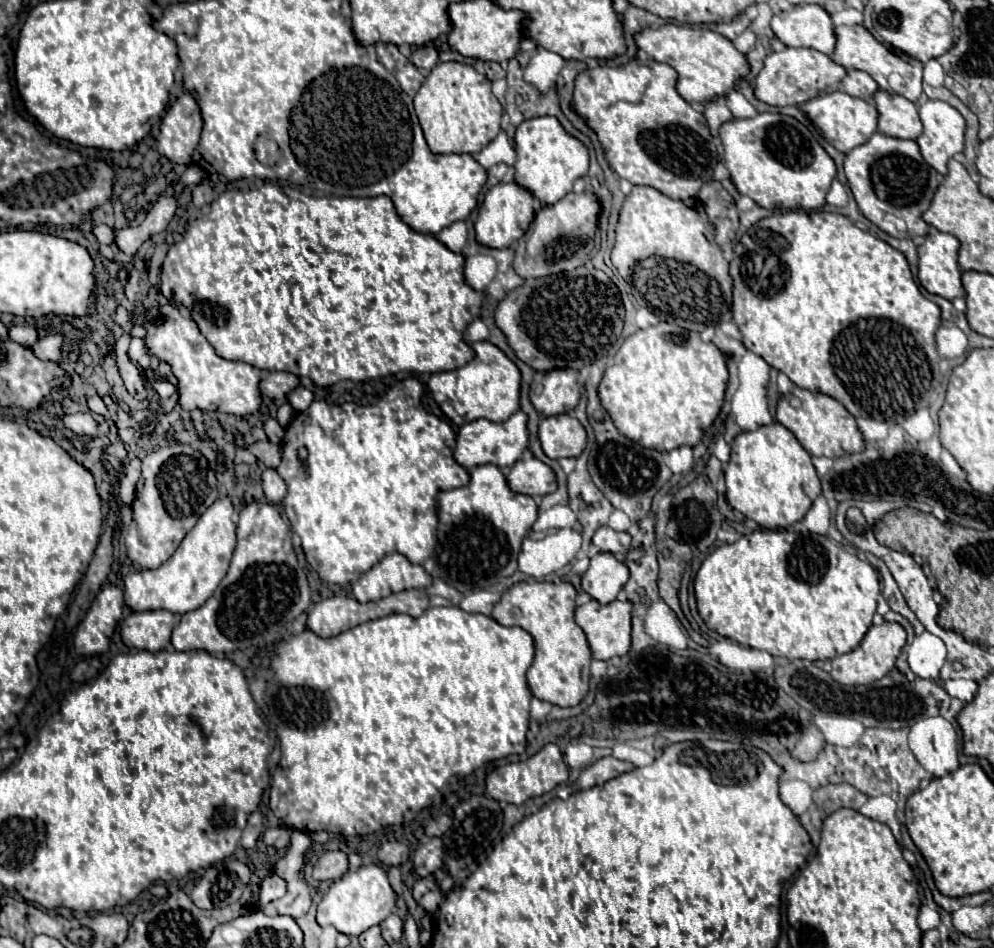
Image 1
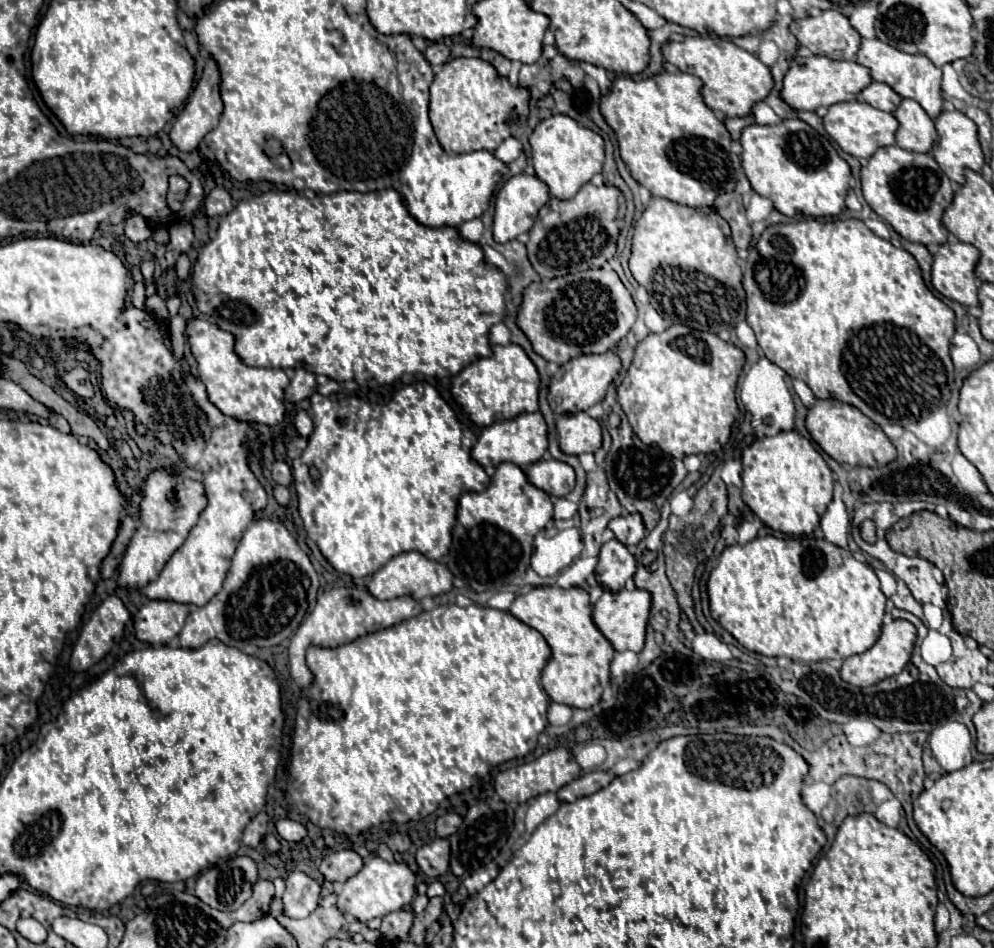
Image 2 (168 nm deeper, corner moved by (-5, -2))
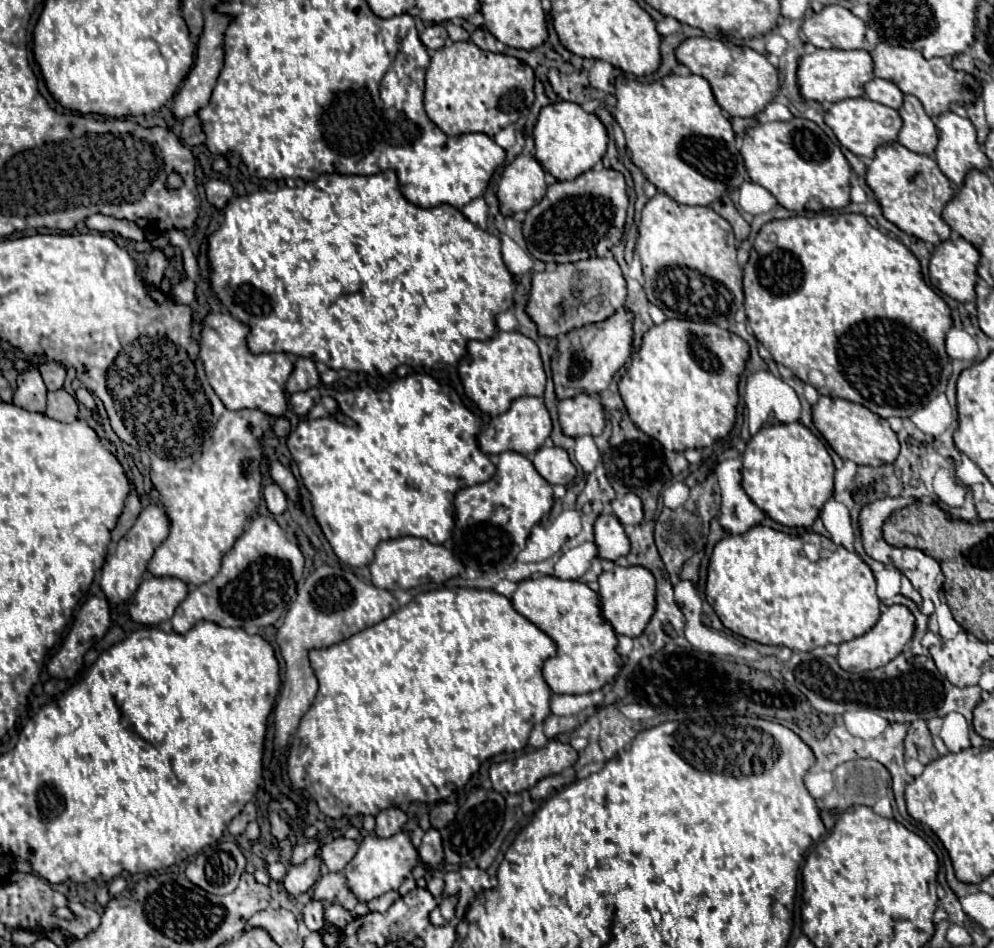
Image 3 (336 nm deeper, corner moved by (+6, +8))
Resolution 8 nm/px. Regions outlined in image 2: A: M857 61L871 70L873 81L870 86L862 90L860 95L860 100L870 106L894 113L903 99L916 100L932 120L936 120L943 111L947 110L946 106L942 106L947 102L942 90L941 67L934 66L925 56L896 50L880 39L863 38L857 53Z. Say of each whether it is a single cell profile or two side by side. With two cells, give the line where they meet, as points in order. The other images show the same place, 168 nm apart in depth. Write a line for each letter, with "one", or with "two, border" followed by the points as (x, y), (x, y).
A: two, border (873, 81), (887, 83), (903, 98)

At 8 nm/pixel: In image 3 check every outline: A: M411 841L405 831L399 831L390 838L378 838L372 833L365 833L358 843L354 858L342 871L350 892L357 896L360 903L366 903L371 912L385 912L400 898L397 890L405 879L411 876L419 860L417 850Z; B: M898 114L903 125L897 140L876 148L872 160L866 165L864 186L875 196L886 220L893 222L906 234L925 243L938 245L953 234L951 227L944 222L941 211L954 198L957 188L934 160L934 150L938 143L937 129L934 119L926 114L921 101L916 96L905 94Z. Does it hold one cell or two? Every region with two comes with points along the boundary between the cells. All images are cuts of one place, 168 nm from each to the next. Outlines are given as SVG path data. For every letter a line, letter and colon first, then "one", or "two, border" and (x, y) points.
A: two, border (396, 891), (386, 891), (366, 903)
B: two, border (896, 141), (912, 151), (932, 156)

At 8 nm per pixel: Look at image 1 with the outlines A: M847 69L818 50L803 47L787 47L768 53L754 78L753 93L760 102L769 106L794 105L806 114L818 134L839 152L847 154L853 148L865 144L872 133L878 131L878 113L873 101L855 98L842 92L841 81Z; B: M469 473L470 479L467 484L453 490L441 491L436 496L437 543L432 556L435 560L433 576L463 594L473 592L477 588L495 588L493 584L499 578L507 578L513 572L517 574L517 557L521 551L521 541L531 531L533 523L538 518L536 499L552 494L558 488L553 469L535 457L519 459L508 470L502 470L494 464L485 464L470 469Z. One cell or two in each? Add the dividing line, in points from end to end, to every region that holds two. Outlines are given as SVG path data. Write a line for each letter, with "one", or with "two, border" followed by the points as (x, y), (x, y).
A: two, border (839, 89), (815, 95), (799, 106)
B: two, border (505, 470), (504, 478), (507, 485), (513, 491), (525, 493), (536, 498)

